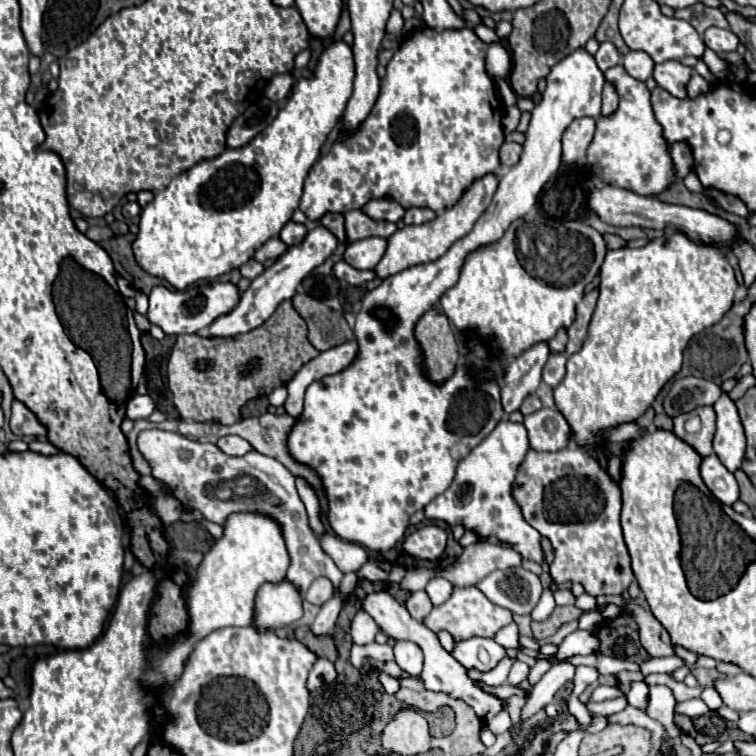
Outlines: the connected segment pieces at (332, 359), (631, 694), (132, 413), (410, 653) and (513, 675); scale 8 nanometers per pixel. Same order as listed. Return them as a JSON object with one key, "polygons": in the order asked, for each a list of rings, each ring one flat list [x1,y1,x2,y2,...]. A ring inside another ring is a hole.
{"polygons":[[[350,340,340,346,334,346,332,350,324,350,316,358,312,358,312,362,306,362,294,374,292,382,286,384,286,388,288,388,288,398,284,402,286,414,290,414,292,418,298,418,302,414,304,392,306,392,308,384,312,384,314,380,320,380,324,376,342,372,356,358,356,352,358,352,358,344,356,344,356,340]],[[630,682,630,690,626,694,628,704,646,710,646,696,648,696,648,686,644,682]],[[134,394,128,404,126,404,126,416,130,420,140,420,140,418,148,418,154,412,154,402,150,396,140,396]],[[396,642,394,644,394,660,398,666,410,674,422,672,422,650,414,642]],[[516,660,516,662,512,664,510,674,508,674,508,682,510,682,512,686,516,686,516,684,520,684,526,676,528,676,528,664,524,664,524,662]]]}

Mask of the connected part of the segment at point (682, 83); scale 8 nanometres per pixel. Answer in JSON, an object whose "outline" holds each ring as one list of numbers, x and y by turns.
{"outline":[[676,60,656,64,656,68,654,68,656,84,680,100,688,98,686,84,690,80,690,74,692,74,692,68,684,66,682,62,676,62]]}

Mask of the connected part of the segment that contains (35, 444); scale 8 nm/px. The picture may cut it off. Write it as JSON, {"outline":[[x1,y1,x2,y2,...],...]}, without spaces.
{"outline":[[34,438,32,442,30,442,30,450,34,450,34,452,40,452,40,454,44,454,44,456,50,456,50,454,58,454,58,450,48,442,48,440,44,440,44,438]]}

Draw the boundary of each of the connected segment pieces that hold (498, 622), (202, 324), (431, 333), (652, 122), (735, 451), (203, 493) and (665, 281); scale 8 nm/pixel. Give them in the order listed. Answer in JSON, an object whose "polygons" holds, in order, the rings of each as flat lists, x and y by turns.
{"polygons":[[[454,588,452,596,440,604,438,608,434,608,428,618,424,620,424,624,438,632,438,630,448,630,452,634,454,640,464,640,470,636,482,636,482,638,494,638,496,632,504,626,508,626,512,622,512,612,504,610,496,604,492,604,486,596,480,596,478,588]],[[232,282,194,284,184,292,174,290,174,288,166,288,166,286,154,286,148,300,150,300,150,308,146,314,148,320,152,324,160,326,164,334,180,336,180,334,198,334,200,330,208,328,216,318,230,314,240,300,240,290]],[[430,308,416,324,416,340,424,352,424,368,428,378,436,384,450,378,460,360,460,346,448,318]],[[620,64,610,68,608,72,604,72,604,76,616,86,618,96,620,96,620,104,610,116,596,118,596,134,594,134,594,140,592,140,592,144,588,148,588,156,586,156,586,166,590,168,590,176,602,178,604,182,608,182,612,186,626,188,626,190,636,192,640,196,658,196,660,192,664,192,672,184,676,184,678,178,676,178,674,162,670,156,670,146,668,146,668,142,664,142,662,126,656,122,656,116,652,112,650,90,646,88,644,82,632,78]],[[724,392,720,400,714,404,716,416,718,416,718,426,714,434,714,452,720,458,720,462,730,470,738,470,744,452,746,452,746,438,744,438,744,428,740,424,740,416,736,410,736,404,728,398]],[[164,430,140,432,138,448,150,462,152,476,164,482,186,510,198,510,206,520,216,524,224,524,234,512,254,512,276,518,276,522,280,522,290,554,286,578,302,592,306,592,308,586,320,576,330,578,334,586,340,584,342,572,332,562,332,558,324,554,316,534,312,534,312,528,308,526,308,514,304,514,304,504,296,494,296,478,288,472,286,466,254,450,242,458,234,458,224,454,216,444,194,442,182,434]],[[680,232,664,234,644,248,610,250,600,270,600,296,594,310,588,340,568,358,566,376,554,388,556,408,570,424,572,440,586,452,600,444,608,448,604,432,624,422,636,422,654,402,662,386,680,372,684,348,700,330,714,326,730,310,738,282,726,254,718,246,694,244]]]}

